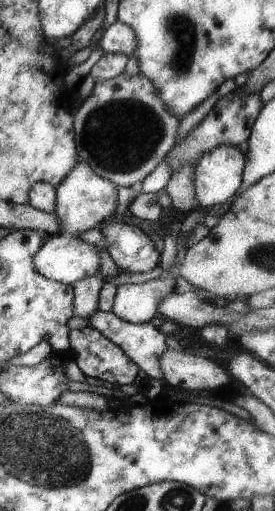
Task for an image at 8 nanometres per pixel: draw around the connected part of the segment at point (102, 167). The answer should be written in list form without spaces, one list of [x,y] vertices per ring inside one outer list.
[[[123,72],[112,78],[94,78],[92,91],[72,111],[75,153],[97,175],[118,186],[131,186],[143,181],[163,160],[174,144],[180,119],[160,100],[155,86],[141,72],[126,77]]]

